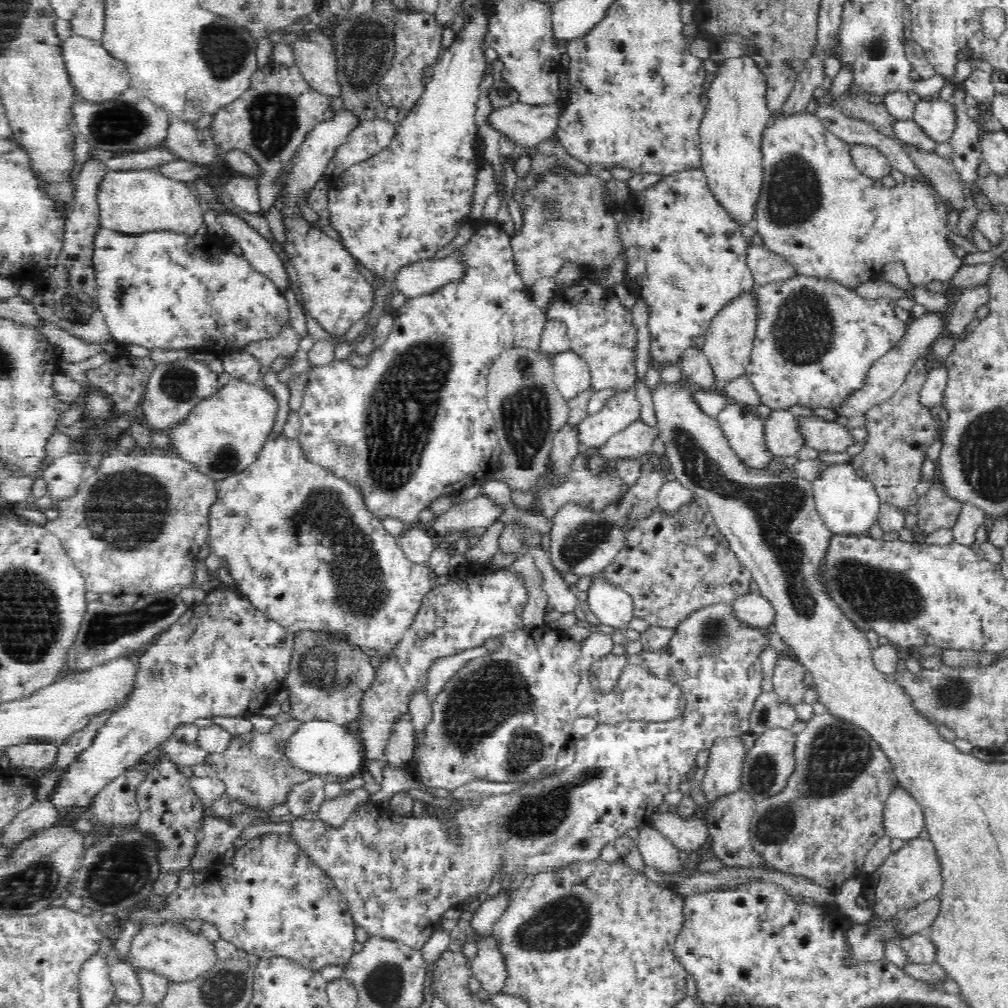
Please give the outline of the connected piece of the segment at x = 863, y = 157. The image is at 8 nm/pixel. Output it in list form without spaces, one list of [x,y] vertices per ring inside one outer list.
[[[851,144],[849,149],[854,165],[868,178],[881,180],[891,176],[893,166],[880,149],[865,144]]]

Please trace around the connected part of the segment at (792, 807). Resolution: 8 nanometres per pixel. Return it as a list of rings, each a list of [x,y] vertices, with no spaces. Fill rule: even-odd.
[[[831,713],[813,715],[806,728],[795,734],[795,769],[784,791],[758,802],[749,824],[750,842],[766,868],[794,873],[834,889],[860,874],[867,852],[884,837],[882,811],[890,794],[899,786],[892,765],[873,738],[864,730]]]

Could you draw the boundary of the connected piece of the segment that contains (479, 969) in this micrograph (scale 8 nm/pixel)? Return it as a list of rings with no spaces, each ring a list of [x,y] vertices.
[[[492,933],[488,939],[480,940],[474,936],[478,942],[478,950],[474,960],[471,962],[471,974],[474,975],[482,988],[482,992],[494,996],[501,992],[507,975],[502,955],[498,950],[497,944],[492,939]]]

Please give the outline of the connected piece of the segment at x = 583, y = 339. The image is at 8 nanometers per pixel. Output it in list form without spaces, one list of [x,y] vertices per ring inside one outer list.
[[[581,277],[572,288],[554,289],[543,314],[547,320],[566,325],[571,350],[589,364],[591,387],[595,391],[608,388],[623,391],[634,387],[637,329],[633,324],[632,312],[621,310],[610,288],[602,286],[600,280]]]

